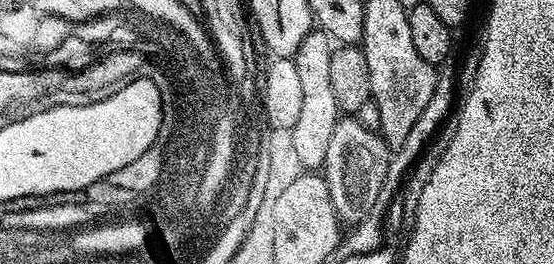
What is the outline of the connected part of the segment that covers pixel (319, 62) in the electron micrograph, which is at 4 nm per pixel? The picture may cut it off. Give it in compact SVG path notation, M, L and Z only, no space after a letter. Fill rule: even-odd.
M314 29L304 37L300 49L292 57L296 65L296 74L300 77L300 94L304 105L300 105L300 115L296 117L296 125L289 130L289 150L293 158L295 160L298 158L306 169L321 168L324 153L328 153L328 141L332 137L332 129L340 118L329 76L331 52L330 36L321 29Z

